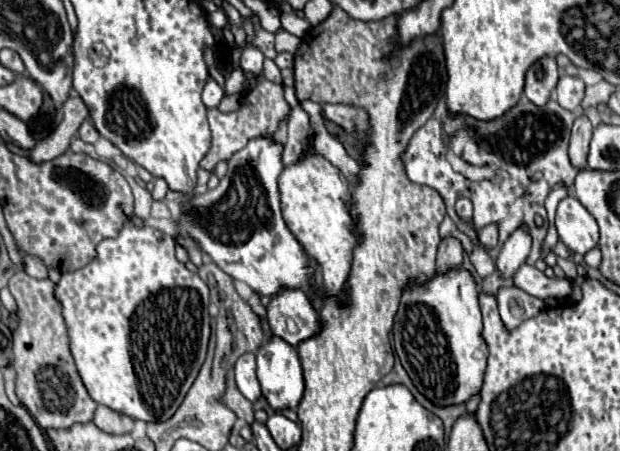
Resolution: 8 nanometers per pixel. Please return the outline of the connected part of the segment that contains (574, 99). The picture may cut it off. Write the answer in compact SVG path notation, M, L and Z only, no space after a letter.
M561 76L557 84L557 102L567 110L579 110L585 96L585 82L579 76Z

